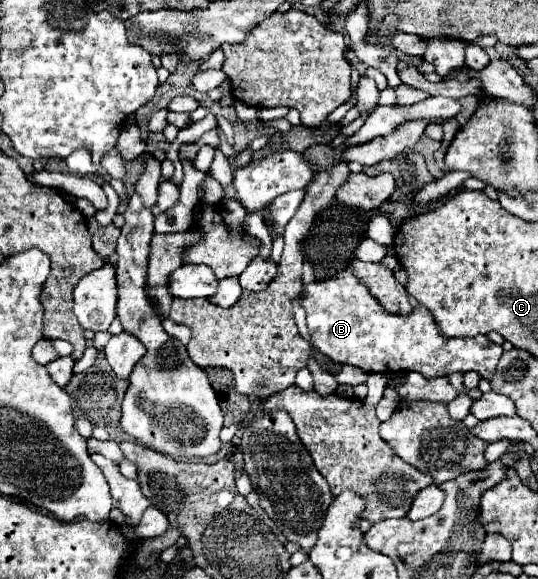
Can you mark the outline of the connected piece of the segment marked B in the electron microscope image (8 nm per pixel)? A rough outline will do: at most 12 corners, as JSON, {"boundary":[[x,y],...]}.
{"boundary":[[350,265],[298,299],[334,363],[490,379],[502,347],[388,313]]}

